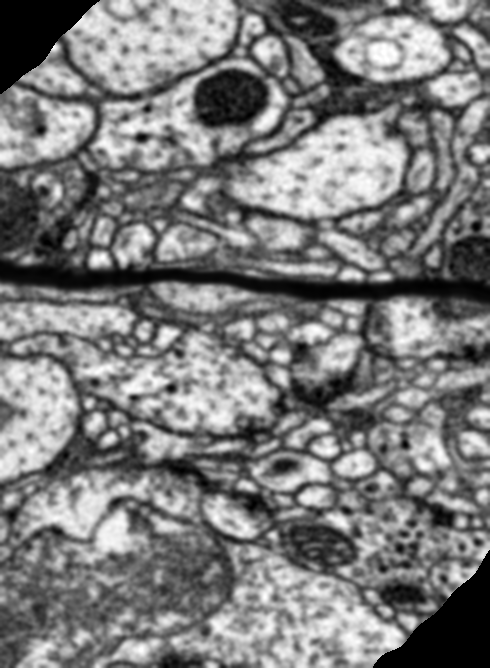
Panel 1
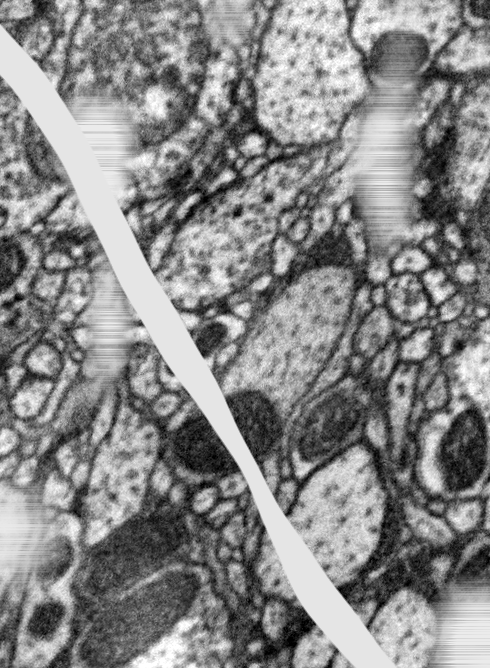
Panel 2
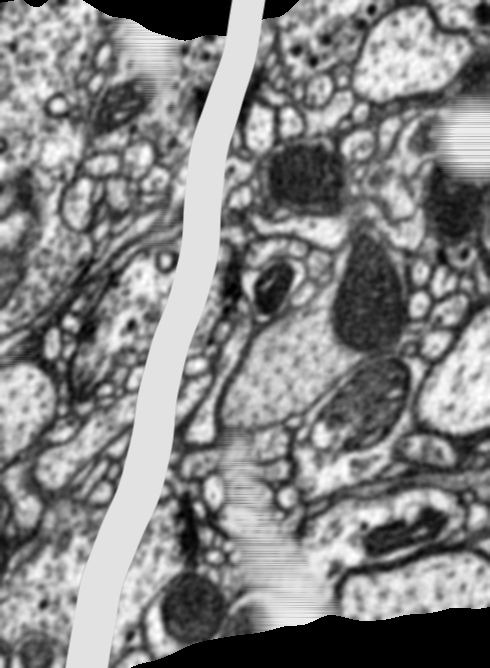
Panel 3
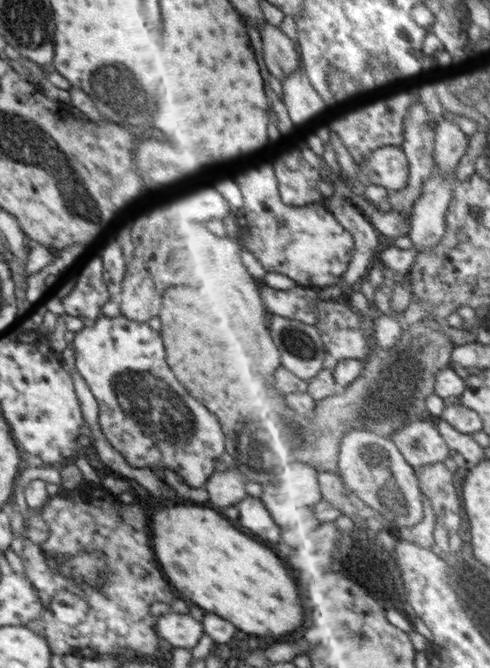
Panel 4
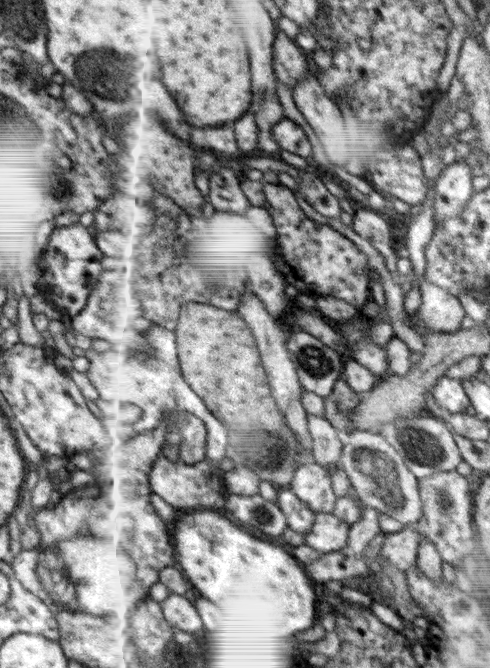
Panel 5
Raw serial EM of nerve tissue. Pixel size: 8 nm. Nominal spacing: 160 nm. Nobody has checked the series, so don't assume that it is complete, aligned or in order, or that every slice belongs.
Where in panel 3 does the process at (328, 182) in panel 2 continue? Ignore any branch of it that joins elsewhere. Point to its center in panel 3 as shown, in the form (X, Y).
(59, 462)

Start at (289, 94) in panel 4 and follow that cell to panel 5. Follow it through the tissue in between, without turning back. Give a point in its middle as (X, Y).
(325, 116)

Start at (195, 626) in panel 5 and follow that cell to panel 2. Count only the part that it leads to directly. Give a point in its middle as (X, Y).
(312, 651)

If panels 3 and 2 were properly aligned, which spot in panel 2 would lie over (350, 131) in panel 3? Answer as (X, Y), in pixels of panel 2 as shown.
(46, 460)

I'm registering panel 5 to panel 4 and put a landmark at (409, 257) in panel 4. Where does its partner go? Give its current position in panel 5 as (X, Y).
(417, 268)

